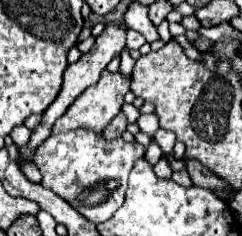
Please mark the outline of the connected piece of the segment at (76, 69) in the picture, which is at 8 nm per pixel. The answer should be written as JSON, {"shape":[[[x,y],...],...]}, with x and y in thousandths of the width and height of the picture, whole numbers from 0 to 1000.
{"shape":[[[446,106],[446,114],[397,157],[397,182],[388,182],[388,199],[364,216],[364,233],[347,233],[322,267],[298,267],[298,275],[273,292],[248,403],[223,419],[223,436],[198,453],[198,470],[182,470],[174,521],[132,555],[132,589],[124,589],[116,623],[91,623],[91,631],[83,631],[83,665],[91,665],[91,674],[132,674],[140,631],[149,631],[182,589],[198,589],[198,572],[207,572],[207,555],[215,555],[231,504],[240,504],[248,487],[264,487],[264,470],[281,462],[281,445],[298,445],[298,428],[306,428],[355,369],[388,360],[388,352],[413,335],[413,309],[438,292],[438,275],[446,275],[471,242],[488,242],[488,233],[504,225],[512,174],[521,174],[521,123],[512,123],[504,106]]]}

